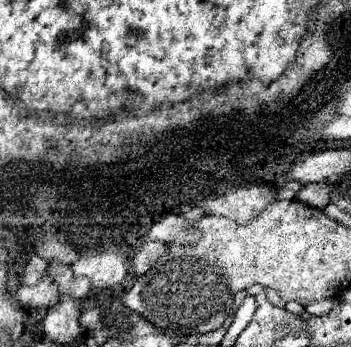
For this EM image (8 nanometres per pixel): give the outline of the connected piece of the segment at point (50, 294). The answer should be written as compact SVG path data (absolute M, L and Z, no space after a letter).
M44 275L36 285L32 287L20 287L16 291L16 299L22 305L30 305L30 307L52 307L52 303L56 303L56 283Z

